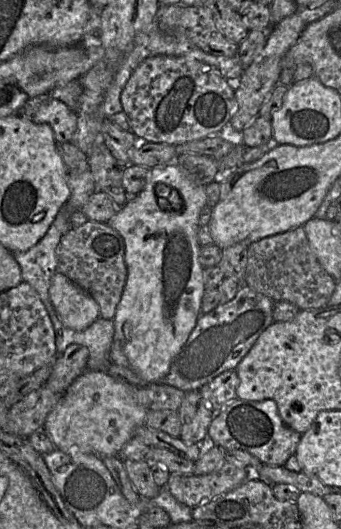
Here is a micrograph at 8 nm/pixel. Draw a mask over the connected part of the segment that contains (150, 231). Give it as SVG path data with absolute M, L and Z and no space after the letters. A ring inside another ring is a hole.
M158 165L151 169L147 174L146 183L143 189L136 196L128 196L126 204L118 208L115 215L107 222L109 226L114 228L124 239L125 243L125 264L127 267L127 280L121 296L121 300L117 305L114 322L115 338L120 342L122 350L129 361L129 368L143 381L147 383L161 383L169 372L170 366L174 358L178 355L190 333L196 325L198 318L201 315L201 301L205 291L205 283L203 276L203 266L199 261L199 254L201 245L198 241L199 230L199 215L201 210L206 206L207 195L205 186L196 184L190 180L186 174L177 165ZM157 184L164 184L176 190L183 200L183 207L181 210L163 210L158 205L158 197L155 194L155 187Z

